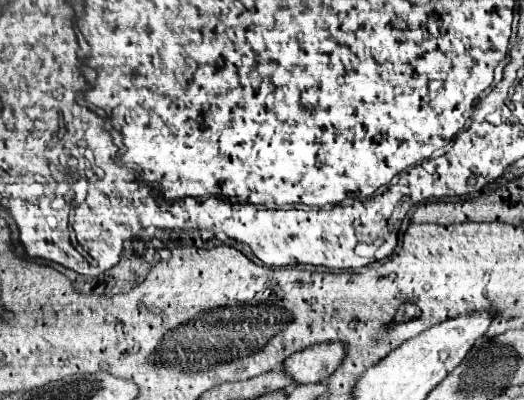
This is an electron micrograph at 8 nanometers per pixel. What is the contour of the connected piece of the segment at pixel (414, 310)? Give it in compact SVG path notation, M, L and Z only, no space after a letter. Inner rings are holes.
M402 304L396 312L396 320L412 320L420 314L420 308L416 304Z

